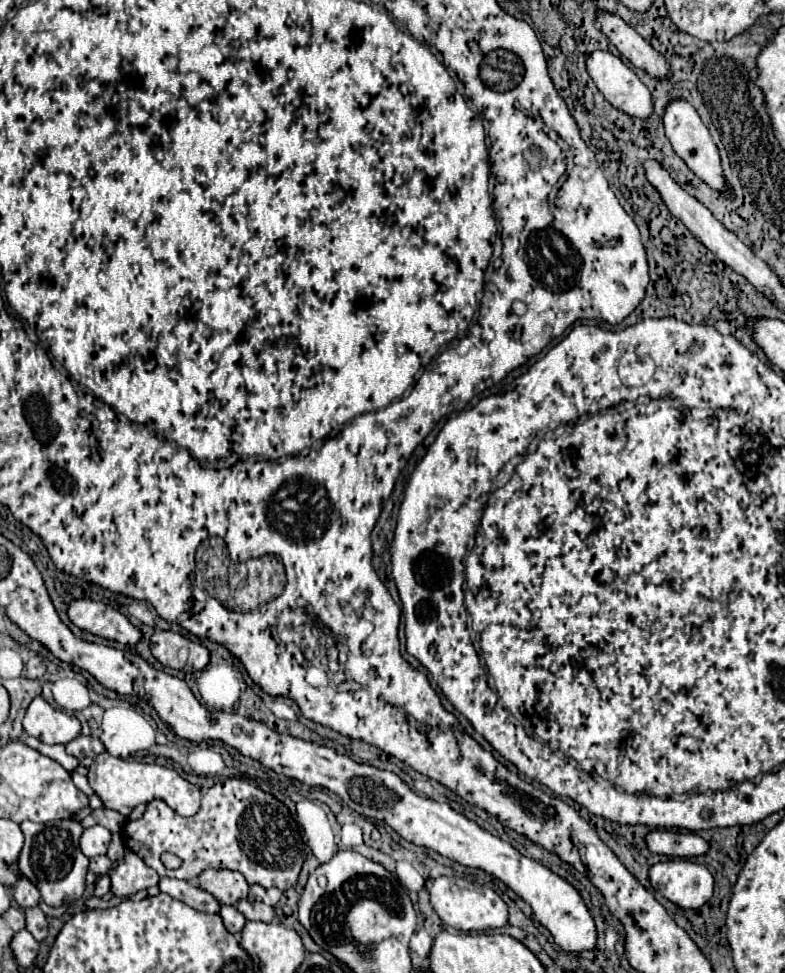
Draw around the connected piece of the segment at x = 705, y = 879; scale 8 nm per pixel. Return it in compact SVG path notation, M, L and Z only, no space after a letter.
M658 861L650 867L648 877L656 891L682 909L700 909L712 897L714 877L704 865L694 861Z

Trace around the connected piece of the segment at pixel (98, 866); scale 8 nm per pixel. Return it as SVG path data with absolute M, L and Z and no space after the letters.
M106 855L90 859L90 871L96 875L106 875L110 871L110 867L112 867L112 861Z

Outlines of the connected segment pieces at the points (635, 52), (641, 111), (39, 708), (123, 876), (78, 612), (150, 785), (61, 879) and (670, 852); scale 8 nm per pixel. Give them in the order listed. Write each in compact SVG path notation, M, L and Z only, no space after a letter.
M598 11L596 13L596 21L602 27L602 33L616 45L616 49L628 57L636 67L644 69L648 75L652 77L664 77L664 73L670 73L668 69L668 61L664 61L664 57L660 57L660 53L656 53L652 49L652 45L648 45L648 41L644 41L628 23L624 23L618 15L606 13L606 11Z
M592 51L586 59L586 69L588 75L592 77L592 81L596 83L596 87L600 89L600 93L606 97L608 103L612 103L616 109L634 115L634 117L648 117L652 113L652 97L650 91L646 89L646 85L636 77L636 73L626 67L622 63L622 59L618 55L612 55L610 51Z
M36 697L26 711L24 731L46 745L66 745L80 735L80 721L70 713L54 709L42 697Z
M126 849L124 859L118 863L116 869L110 871L110 879L112 879L112 893L116 897L130 897L138 891L158 885L160 875L148 865L144 865L144 861L136 857L130 849Z
M72 601L68 605L68 617L78 629L110 641L118 641L122 645L134 645L142 637L140 631L120 611L98 601Z
M106 751L94 759L94 765L90 767L90 773L88 773L88 783L94 789L94 793L102 799L104 807L118 811L124 817L128 817L136 805L148 803L152 799L162 799L168 807L172 807L182 817L196 815L200 809L200 789L188 783L186 779L182 779L174 769L148 765L148 763L130 763L130 761L112 757Z
M76 819L48 823L24 821L20 827L26 841L18 855L18 869L30 883L34 883L40 889L42 901L50 907L60 907L64 903L80 899L86 887L84 877L88 873L88 857L80 849L80 835L84 831L80 821Z
M650 831L646 837L646 845L652 853L668 855L668 857L698 857L708 851L708 843L696 833L680 833L680 831Z

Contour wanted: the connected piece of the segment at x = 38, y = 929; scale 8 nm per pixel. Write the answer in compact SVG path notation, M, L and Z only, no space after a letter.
M40 907L26 909L26 929L34 935L36 941L46 939L46 935L48 935L48 921L46 921L46 915L42 913Z

